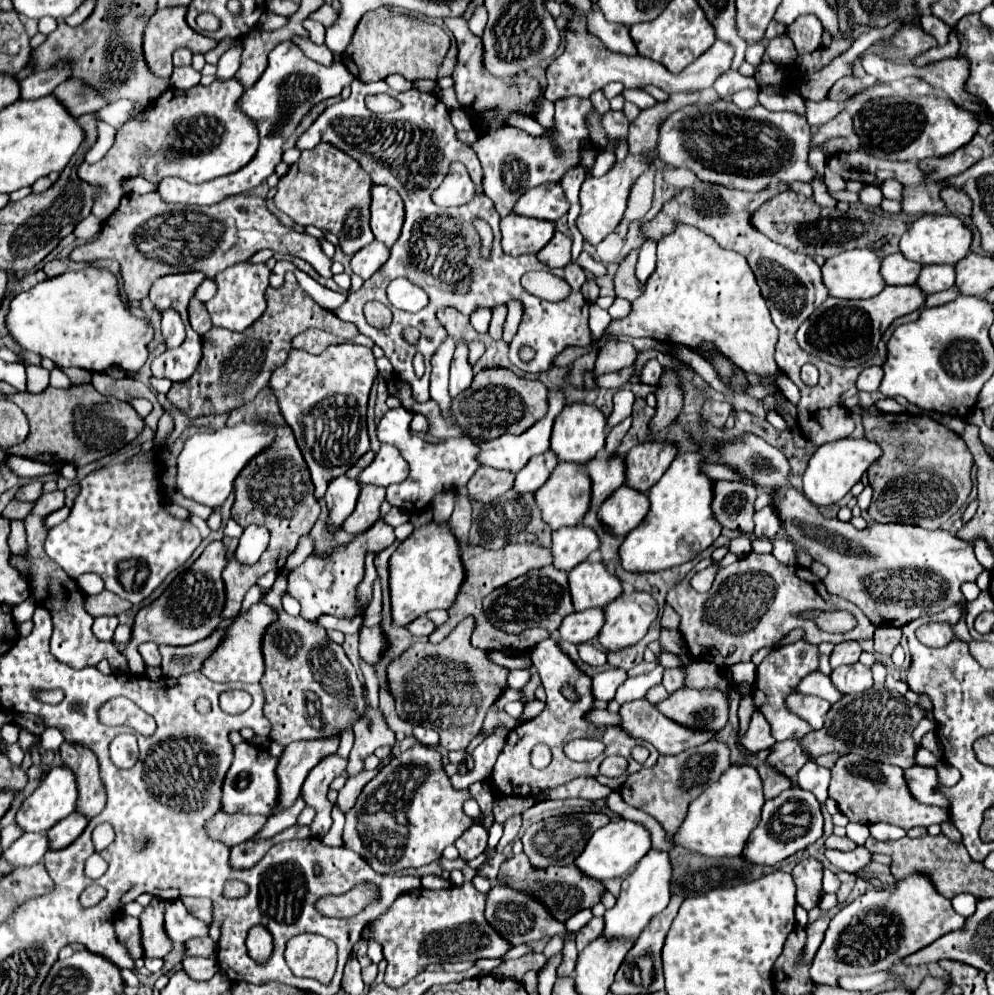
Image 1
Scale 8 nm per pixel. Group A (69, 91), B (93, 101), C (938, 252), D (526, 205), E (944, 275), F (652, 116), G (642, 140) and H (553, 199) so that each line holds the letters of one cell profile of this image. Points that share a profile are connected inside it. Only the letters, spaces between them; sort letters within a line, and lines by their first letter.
A B
C
D H
E
F G

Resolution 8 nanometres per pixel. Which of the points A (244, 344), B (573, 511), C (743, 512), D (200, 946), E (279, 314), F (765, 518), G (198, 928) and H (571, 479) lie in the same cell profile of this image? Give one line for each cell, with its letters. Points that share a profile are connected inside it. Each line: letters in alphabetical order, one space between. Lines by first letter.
A E
B H
C
D
F
G

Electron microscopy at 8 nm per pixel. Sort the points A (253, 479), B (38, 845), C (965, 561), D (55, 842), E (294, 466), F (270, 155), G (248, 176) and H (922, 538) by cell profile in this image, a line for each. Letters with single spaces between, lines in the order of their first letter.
A E
B
C H
D
F G

